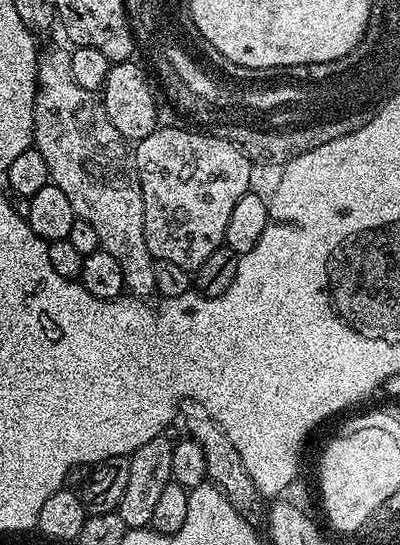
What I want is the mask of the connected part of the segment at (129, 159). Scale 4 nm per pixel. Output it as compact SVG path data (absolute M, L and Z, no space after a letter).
M66 47L65 49L51 48L47 52L42 51L38 57L37 97L33 103L33 144L37 152L43 154L43 162L47 162L50 181L55 186L59 186L59 190L63 190L63 194L67 194L67 199L71 201L73 213L77 216L77 219L91 222L91 226L95 226L95 230L99 233L101 248L106 252L115 254L115 262L119 262L119 266L123 270L126 289L136 297L151 297L150 295L157 288L158 265L154 261L151 250L147 250L147 238L145 237L145 202L143 200L143 190L141 189L141 173L135 163L135 156L131 151L130 145L121 137L119 130L115 128L114 123L111 122L111 118L107 116L107 110L104 103L99 99L98 93L83 90L83 86L79 86L79 82L75 82L75 74L71 72L70 51Z

